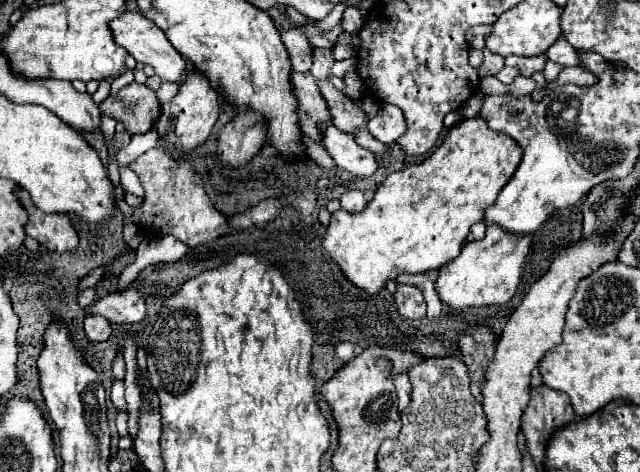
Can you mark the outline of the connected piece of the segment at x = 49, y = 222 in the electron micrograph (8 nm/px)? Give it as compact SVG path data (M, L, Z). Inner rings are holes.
M22 187L16 189L16 197L28 213L28 221L24 225L26 235L34 237L48 251L64 253L64 251L76 249L78 233L74 231L68 215L62 215L62 213L46 215L46 213L42 213L36 205L32 205L30 195Z

